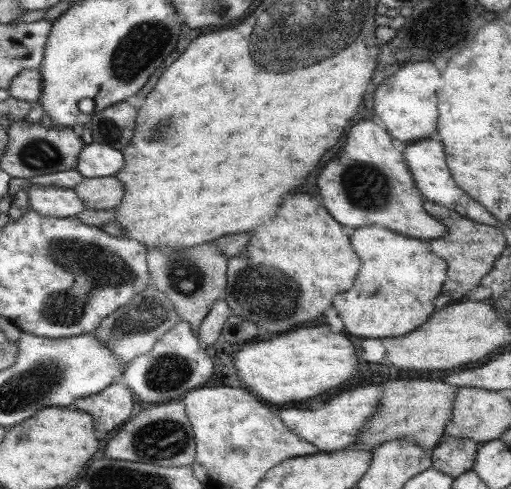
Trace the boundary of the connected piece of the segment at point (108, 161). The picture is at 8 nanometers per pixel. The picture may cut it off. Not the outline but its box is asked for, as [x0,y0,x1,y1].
[75,144,122,178]

